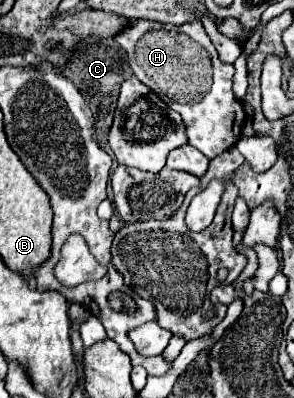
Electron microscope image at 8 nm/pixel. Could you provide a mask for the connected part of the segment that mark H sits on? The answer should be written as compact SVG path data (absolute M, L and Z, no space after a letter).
M138 19L132 21L132 25L122 31L116 41L126 49L134 75L148 85L172 111L182 115L189 145L202 151L208 159L214 159L236 145L248 115L232 91L234 67L220 63L218 53L200 21L172 25Z

